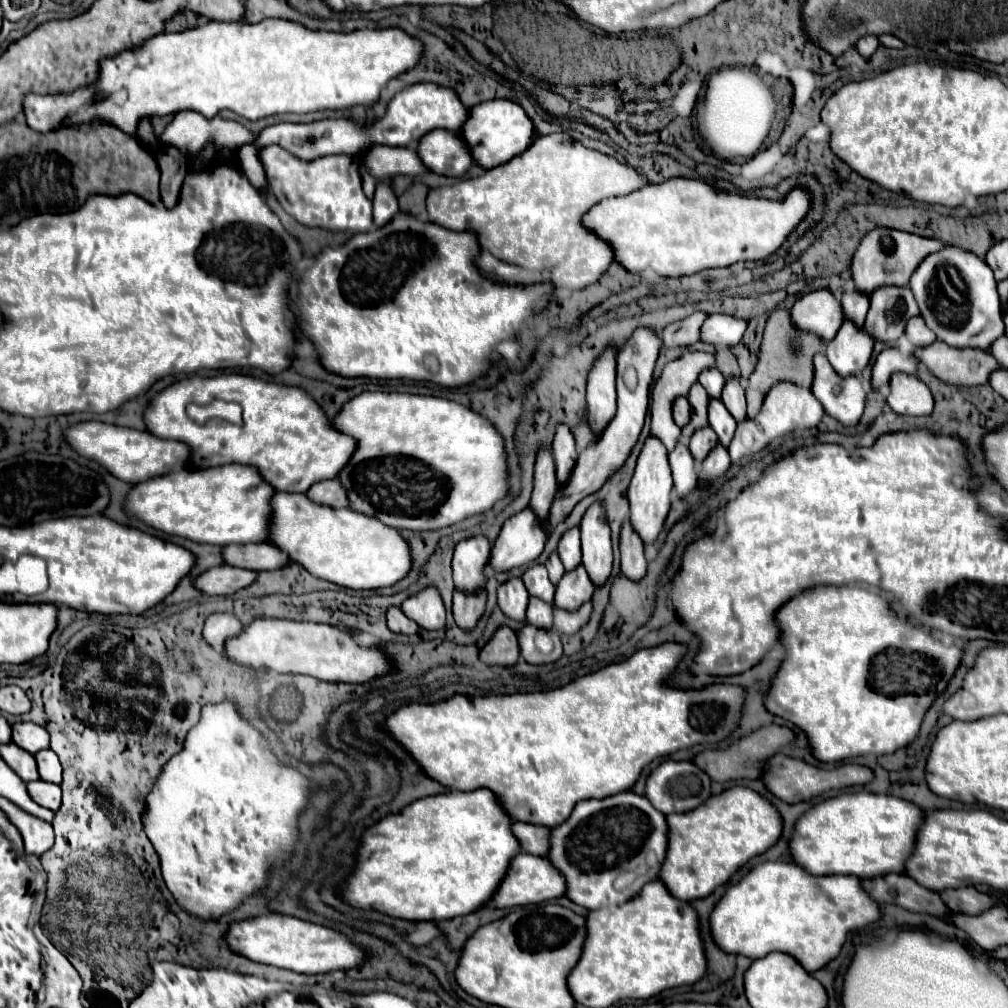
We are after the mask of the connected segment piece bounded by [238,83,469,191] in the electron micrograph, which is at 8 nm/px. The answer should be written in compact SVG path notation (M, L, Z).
M417 83L409 85L403 91L399 91L389 103L383 117L375 117L375 121L365 127L355 123L353 119L321 119L313 123L279 123L265 127L255 143L243 145L238 151L240 168L249 182L261 191L267 187L267 180L263 166L258 157L258 150L268 145L281 145L283 149L291 151L291 155L311 161L323 155L351 155L357 157L365 151L369 151L375 145L389 145L389 147L411 147L419 143L419 139L433 131L433 129L445 129L457 133L461 125L465 123L469 115L469 109L459 101L455 91L439 87L435 83Z

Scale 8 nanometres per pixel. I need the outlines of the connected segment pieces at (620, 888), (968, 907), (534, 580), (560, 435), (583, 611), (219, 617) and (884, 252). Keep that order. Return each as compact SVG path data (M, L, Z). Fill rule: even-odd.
M617 793L609 799L579 801L571 817L551 829L549 855L567 879L565 897L589 911L619 905L635 897L641 887L657 879L667 851L667 821L651 803L633 793Z
M959 887L959 889L943 889L941 893L943 903L949 907L949 911L957 913L967 913L967 915L977 915L985 909L991 909L999 905L995 899L989 895L977 891L975 887Z
M533 565L523 573L523 583L529 591L529 595L543 599L545 603L553 603L553 595L555 595L555 585L549 581L547 577L547 569L545 565Z
M567 425L555 427L555 437L551 443L555 467L557 467L557 483L563 485L567 481L567 475L571 473L575 461L577 461L577 451L575 451L575 441L573 433Z
M583 603L577 611L563 611L553 607L553 627L559 633L573 635L589 621L589 615L591 615L591 603Z
M211 613L203 627L203 639L213 649L223 649L225 639L235 637L243 631L243 623L229 613Z
M873 229L871 233L867 233L863 237L863 241L853 257L851 271L853 271L855 285L863 293L869 293L883 285L903 287L909 283L909 277L913 275L913 271L917 269L921 259L925 259L927 255L931 255L943 247L947 247L947 243L937 241L937 239L925 239L925 237L903 233L897 229Z

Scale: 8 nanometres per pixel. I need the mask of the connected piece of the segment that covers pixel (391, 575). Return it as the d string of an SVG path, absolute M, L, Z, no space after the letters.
M273 493L271 511L271 539L267 539L267 543L279 547L285 555L289 555L291 563L307 567L307 571L311 571L311 575L319 575L319 579L327 579L347 589L381 589L397 583L411 569L409 545L401 539L397 529L387 527L377 519L365 517L351 509L331 509L317 505L303 493Z

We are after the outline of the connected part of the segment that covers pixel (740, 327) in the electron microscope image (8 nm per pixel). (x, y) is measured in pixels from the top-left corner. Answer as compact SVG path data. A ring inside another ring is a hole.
M715 313L709 315L707 321L701 327L701 341L721 341L721 345L725 347L733 347L735 343L741 341L743 333L747 329L747 321L733 317L733 315L723 315L723 313Z

